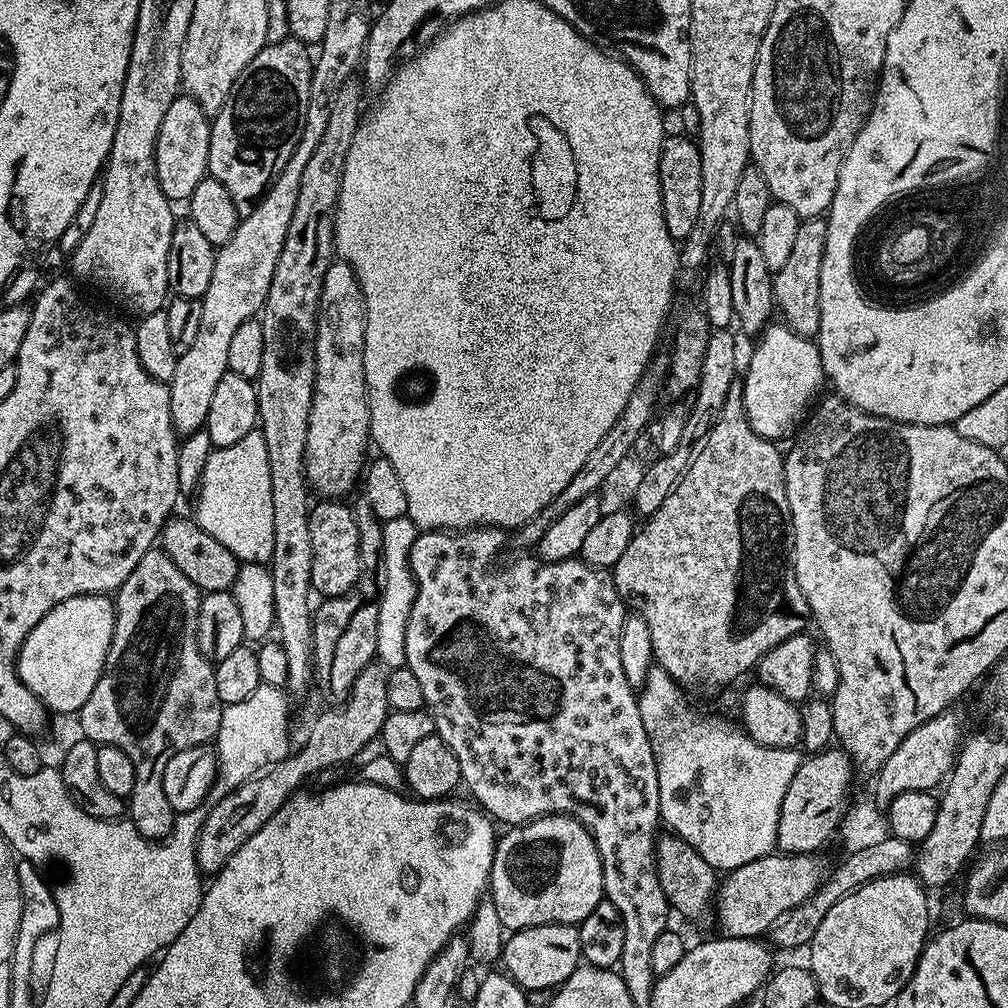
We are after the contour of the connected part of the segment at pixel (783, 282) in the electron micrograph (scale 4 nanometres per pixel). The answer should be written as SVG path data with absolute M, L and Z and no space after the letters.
M801 219L792 252L782 270L774 273L772 278L772 298L779 319L790 331L806 340L820 335L820 279L827 229L827 219Z

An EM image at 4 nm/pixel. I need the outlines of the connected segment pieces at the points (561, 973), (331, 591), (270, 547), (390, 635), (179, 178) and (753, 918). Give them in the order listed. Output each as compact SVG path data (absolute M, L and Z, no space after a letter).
M543 924L542 926L523 928L520 932L511 933L504 941L503 964L503 971L511 976L515 984L520 985L529 993L540 992L543 988L555 990L566 982L566 978L570 978L570 974L574 974L576 968L581 967L579 927L575 924Z
M328 498L321 499L319 502L321 504L313 503L308 510L310 542L312 543L312 587L317 593L320 591L321 597L324 598L344 596L355 589L362 571L358 526L354 522L354 514L349 505L344 505L344 502L333 502Z
M254 430L234 446L213 448L194 500L198 527L222 542L237 560L246 562L240 567L232 593L241 611L245 639L261 643L273 631L276 619L273 576L267 566L274 554L274 498L270 498L270 457L266 455L264 433Z
M394 518L383 521L384 546L382 549L383 567L388 567L388 585L379 593L380 613L376 627L376 655L389 669L405 667L406 658L406 622L410 618L410 610L416 597L416 579L412 577L412 567L408 564L418 529L416 523L409 518Z
M187 94L176 96L170 110L166 110L164 128L158 130L156 173L158 186L170 202L188 201L190 194L194 194L194 186L206 175L212 133L209 118L209 113L203 112L196 99Z
M769 854L746 866L738 866L719 881L714 897L714 917L725 936L760 938L786 910L794 910L798 902L806 902L822 883L820 864L812 854Z

